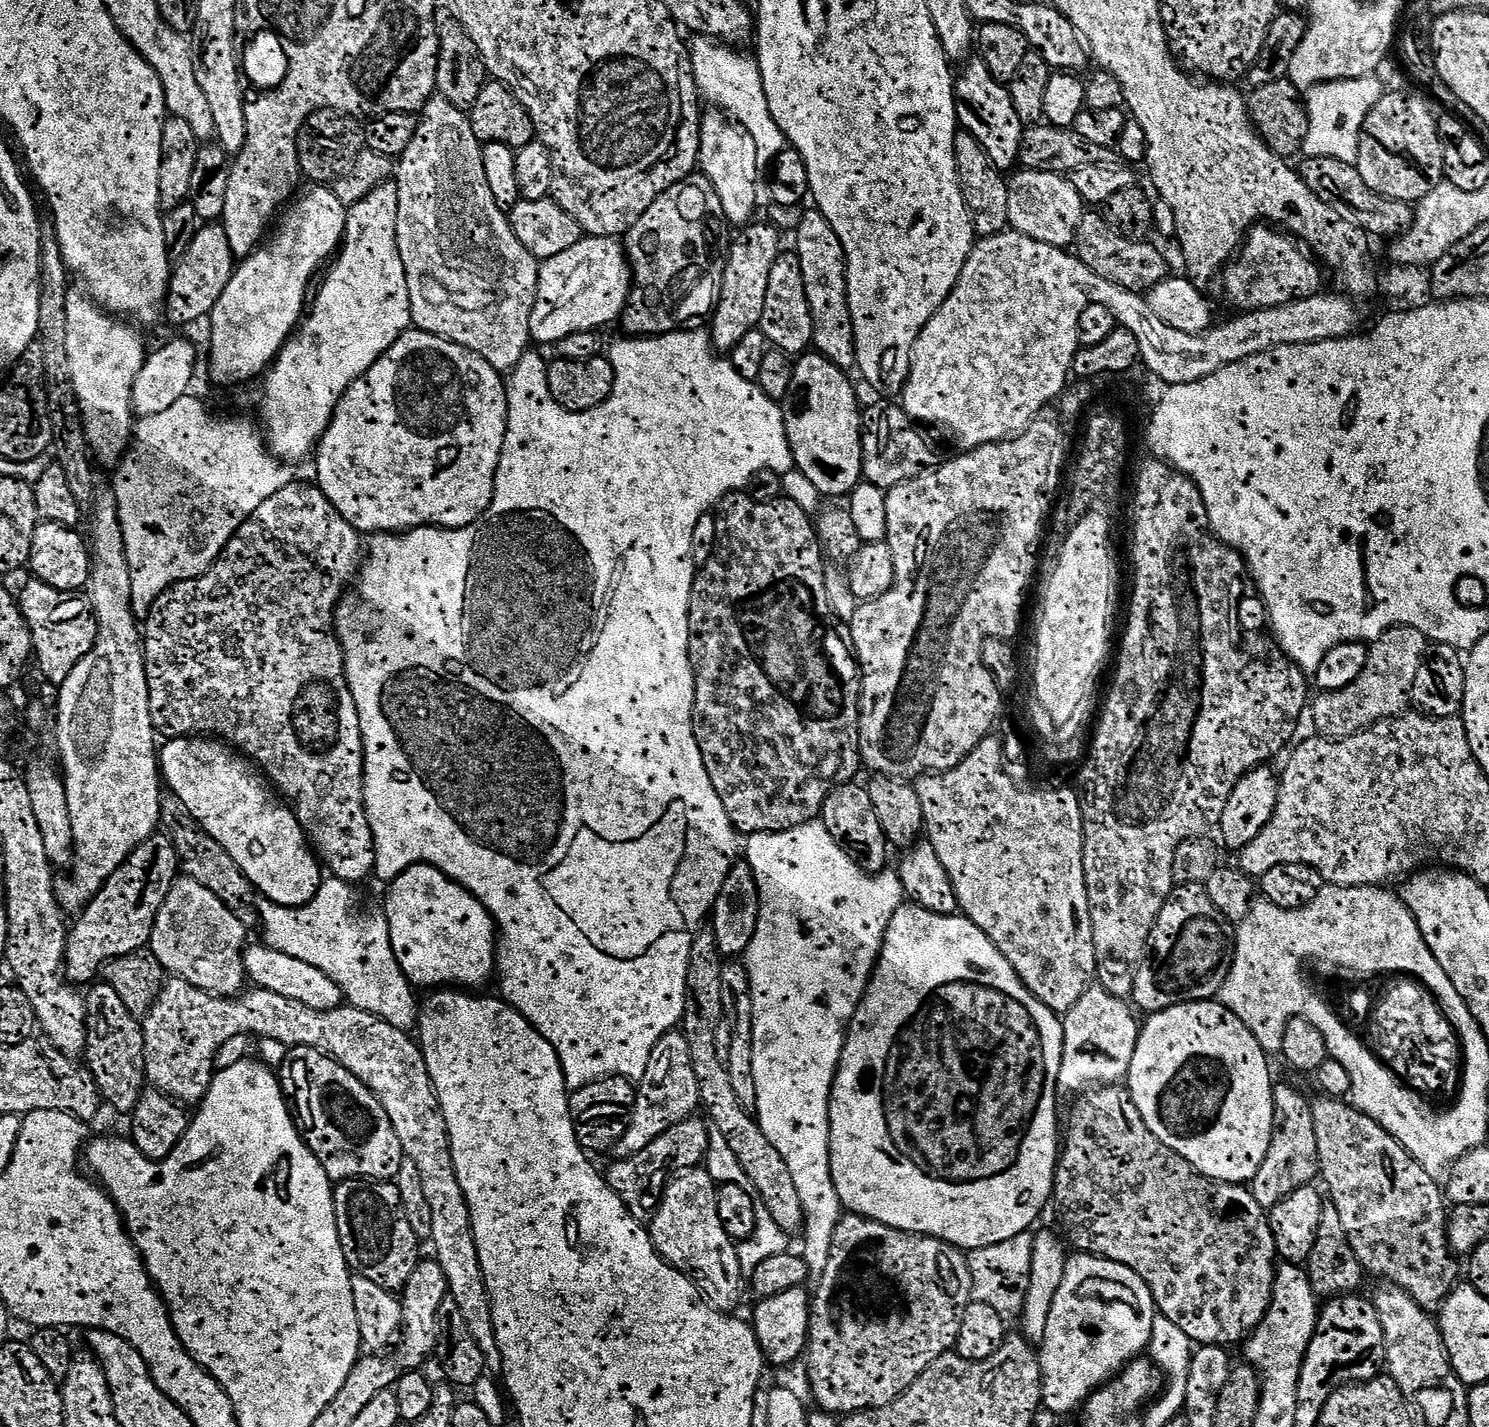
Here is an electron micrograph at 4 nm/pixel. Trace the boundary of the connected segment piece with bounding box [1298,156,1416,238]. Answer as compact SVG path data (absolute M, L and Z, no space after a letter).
M1317 156L1301 159L1300 162L1298 171L1300 177L1306 182L1306 186L1310 186L1314 194L1318 194L1330 206L1334 206L1334 210L1338 210L1342 218L1358 225L1363 232L1368 233L1369 237L1395 238L1401 236L1406 230L1410 230L1416 217L1413 205L1398 202L1394 198L1386 198L1382 194L1374 194L1374 190L1366 186L1355 164L1338 162L1338 158L1318 158Z

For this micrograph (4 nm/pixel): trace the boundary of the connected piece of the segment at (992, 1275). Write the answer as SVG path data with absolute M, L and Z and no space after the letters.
M1031 1231L1018 1234L1006 1242L994 1246L974 1248L967 1253L970 1276L973 1279L975 1303L994 1306L1005 1318L1019 1317L1024 1309L1027 1291L1030 1288L1031 1258L1034 1254L1034 1240Z

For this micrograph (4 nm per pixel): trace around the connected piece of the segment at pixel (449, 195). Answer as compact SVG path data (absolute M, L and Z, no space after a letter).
M436 94L422 109L414 142L399 157L400 169L394 183L398 192L398 250L406 270L410 290L412 323L419 331L446 338L466 350L475 352L494 370L511 373L533 343L530 314L538 294L540 264L518 242L507 211L500 209L488 168L484 165L485 145L474 134L469 113L455 108L449 100Z

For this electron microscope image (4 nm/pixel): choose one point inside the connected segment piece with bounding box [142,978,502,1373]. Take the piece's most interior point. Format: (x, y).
(186, 1029)

